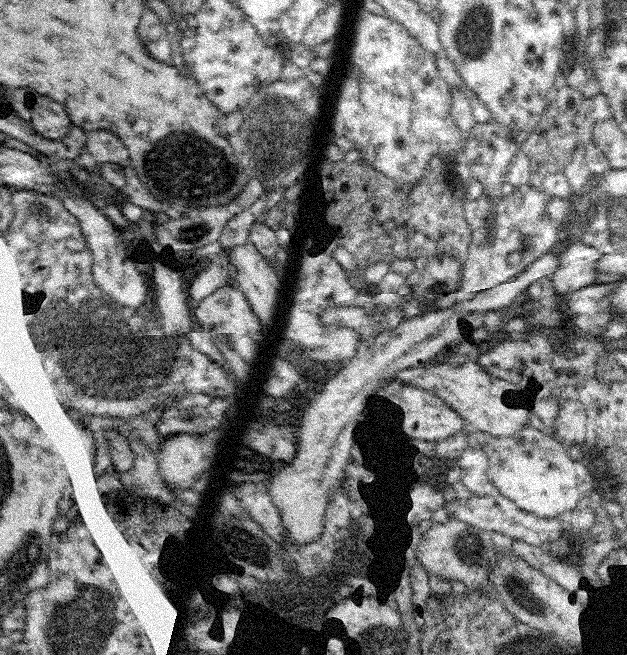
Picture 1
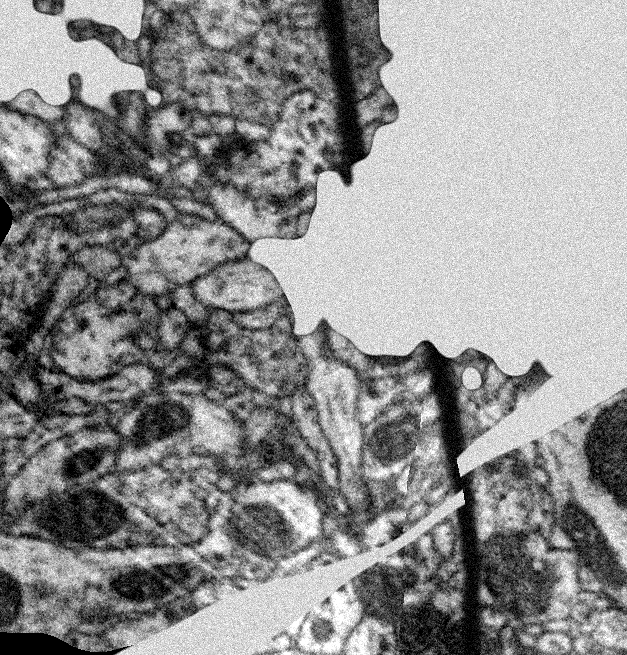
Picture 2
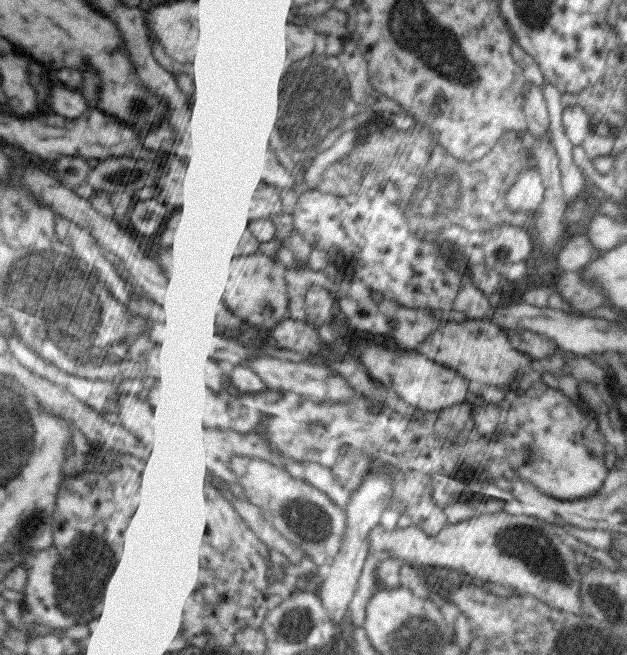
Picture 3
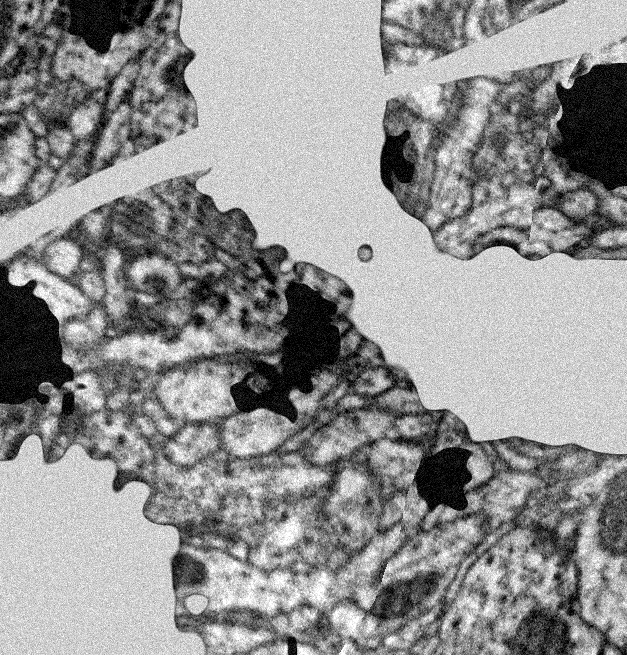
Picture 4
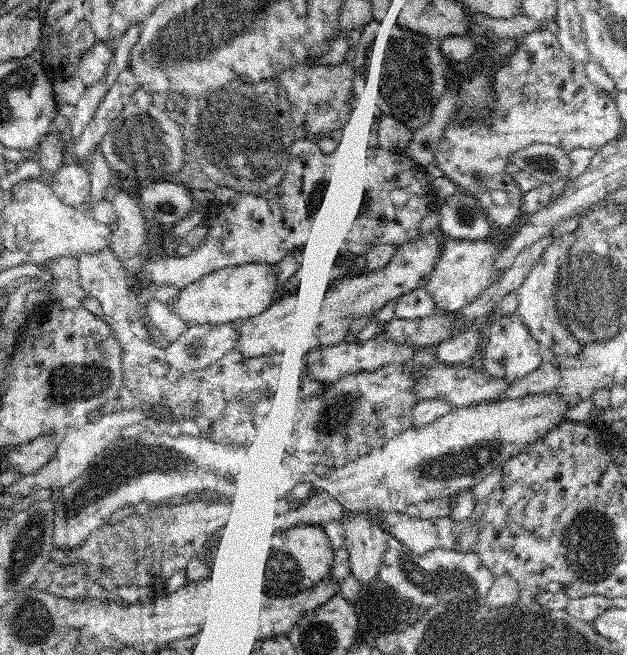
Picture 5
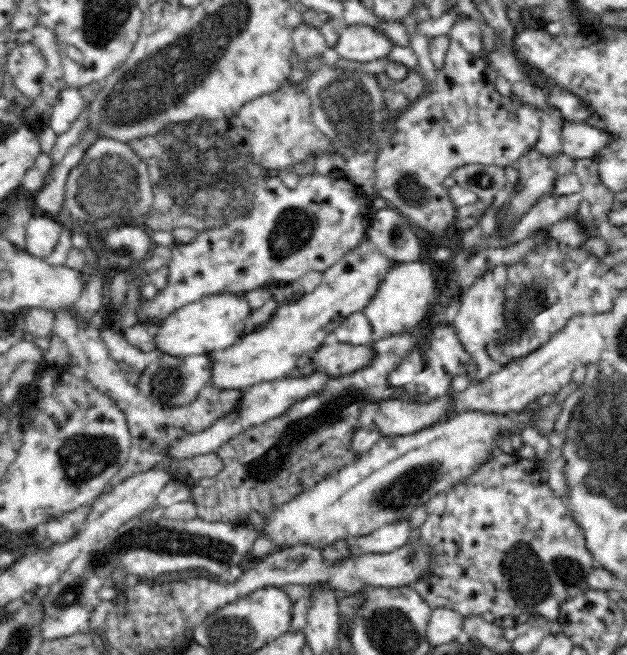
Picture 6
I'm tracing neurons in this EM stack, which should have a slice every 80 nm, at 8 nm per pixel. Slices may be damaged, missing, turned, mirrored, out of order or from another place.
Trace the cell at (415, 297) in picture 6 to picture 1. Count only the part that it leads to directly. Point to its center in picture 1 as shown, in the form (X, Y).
(227, 319)

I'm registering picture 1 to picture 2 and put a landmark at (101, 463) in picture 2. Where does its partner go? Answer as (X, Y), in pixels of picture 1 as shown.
(522, 606)

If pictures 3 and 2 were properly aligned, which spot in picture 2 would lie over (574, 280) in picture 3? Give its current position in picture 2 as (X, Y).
(90, 164)

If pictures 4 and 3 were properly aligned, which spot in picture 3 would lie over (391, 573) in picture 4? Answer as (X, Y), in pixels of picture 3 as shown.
(306, 490)

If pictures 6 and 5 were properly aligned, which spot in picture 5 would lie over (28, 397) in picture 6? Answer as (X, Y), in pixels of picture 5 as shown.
(19, 324)

